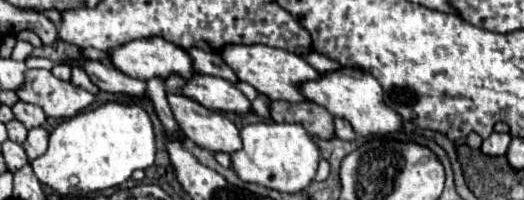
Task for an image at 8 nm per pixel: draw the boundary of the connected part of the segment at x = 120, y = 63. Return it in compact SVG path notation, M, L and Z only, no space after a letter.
M148 37L148 39L140 39L140 41L130 41L128 45L120 45L120 49L112 49L110 57L112 57L112 63L116 69L120 69L128 77L134 77L140 81L148 81L152 77L168 79L172 73L176 73L184 81L188 81L196 75L194 61L188 55L188 51L180 49L178 45L172 45L170 41L164 41L162 37Z

